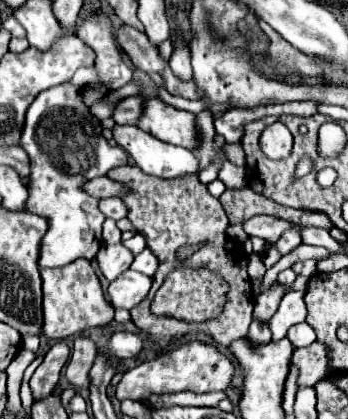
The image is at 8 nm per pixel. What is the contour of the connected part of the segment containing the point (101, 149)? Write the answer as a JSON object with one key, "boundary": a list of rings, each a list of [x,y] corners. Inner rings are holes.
{"boundary":[[[59,84],[55,88],[43,90],[43,94],[39,94],[27,110],[23,134],[19,138],[19,146],[29,154],[31,160],[27,186],[29,198],[25,210],[43,216],[49,224],[39,246],[39,268],[61,268],[79,258],[95,258],[103,244],[101,224],[105,216],[97,208],[97,198],[85,194],[81,190],[81,184],[89,178],[105,176],[107,170],[115,166],[127,164],[125,150],[111,148],[107,140],[99,134],[99,128],[95,128],[91,136],[83,132],[81,114],[87,114],[85,118],[91,118],[89,110],[83,104],[81,92],[71,84]],[[87,148],[91,148],[93,156],[85,156],[89,154]]]}

